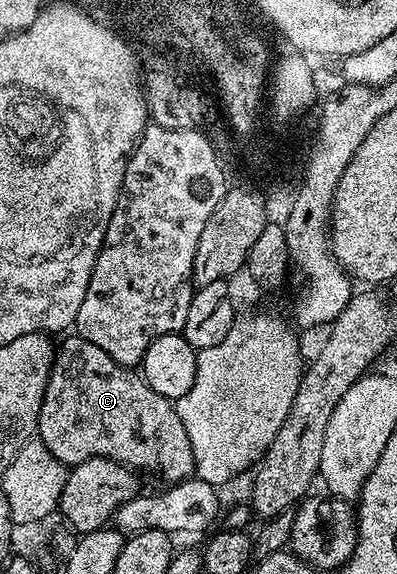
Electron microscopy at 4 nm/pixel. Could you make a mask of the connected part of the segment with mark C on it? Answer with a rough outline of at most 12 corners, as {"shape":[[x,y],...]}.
{"shape":[[71,334],[37,435],[168,484],[195,473],[175,405]]}

